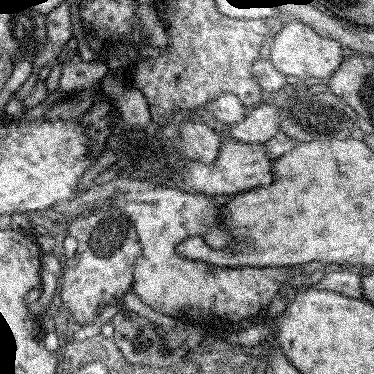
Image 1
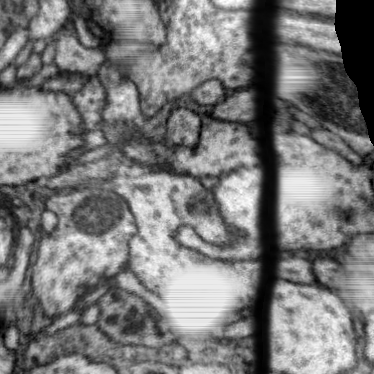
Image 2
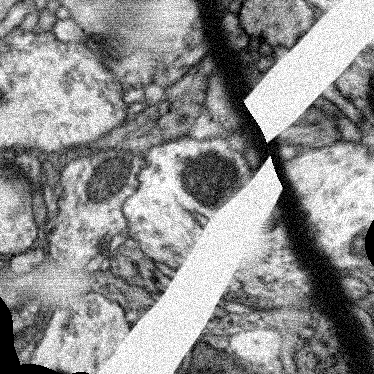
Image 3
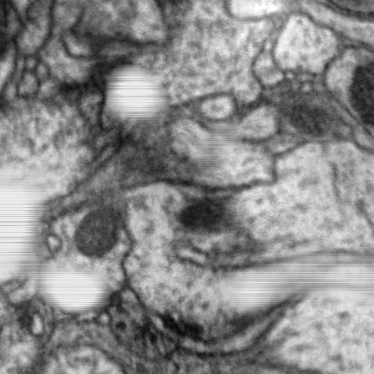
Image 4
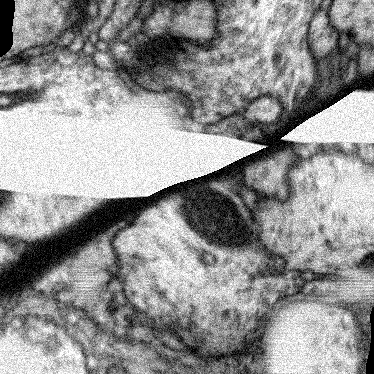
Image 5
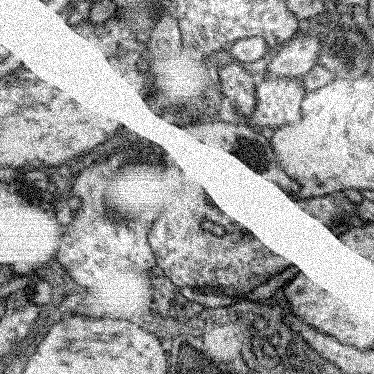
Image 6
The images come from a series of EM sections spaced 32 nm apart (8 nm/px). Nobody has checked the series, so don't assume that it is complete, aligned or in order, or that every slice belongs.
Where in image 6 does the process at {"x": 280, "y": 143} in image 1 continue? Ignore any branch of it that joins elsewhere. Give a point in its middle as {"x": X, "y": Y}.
{"x": 316, "y": 78}

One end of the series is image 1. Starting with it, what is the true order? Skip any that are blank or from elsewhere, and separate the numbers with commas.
1, 2, 4, 6, 3, 5

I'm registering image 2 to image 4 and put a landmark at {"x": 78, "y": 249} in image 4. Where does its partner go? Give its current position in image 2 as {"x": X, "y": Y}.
{"x": 77, "y": 227}

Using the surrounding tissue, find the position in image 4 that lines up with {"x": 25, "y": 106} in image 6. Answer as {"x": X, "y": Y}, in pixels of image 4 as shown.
{"x": 11, "y": 140}

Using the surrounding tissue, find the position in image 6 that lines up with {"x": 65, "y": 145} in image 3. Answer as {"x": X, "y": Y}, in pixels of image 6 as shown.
{"x": 78, "y": 154}

